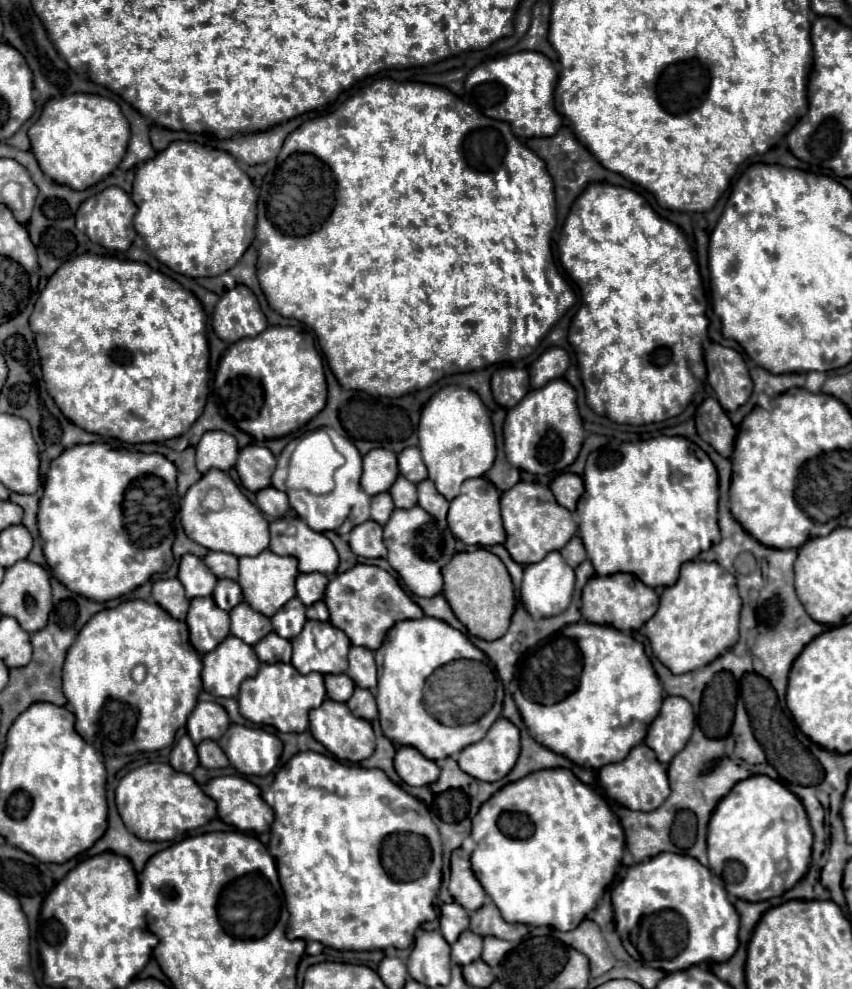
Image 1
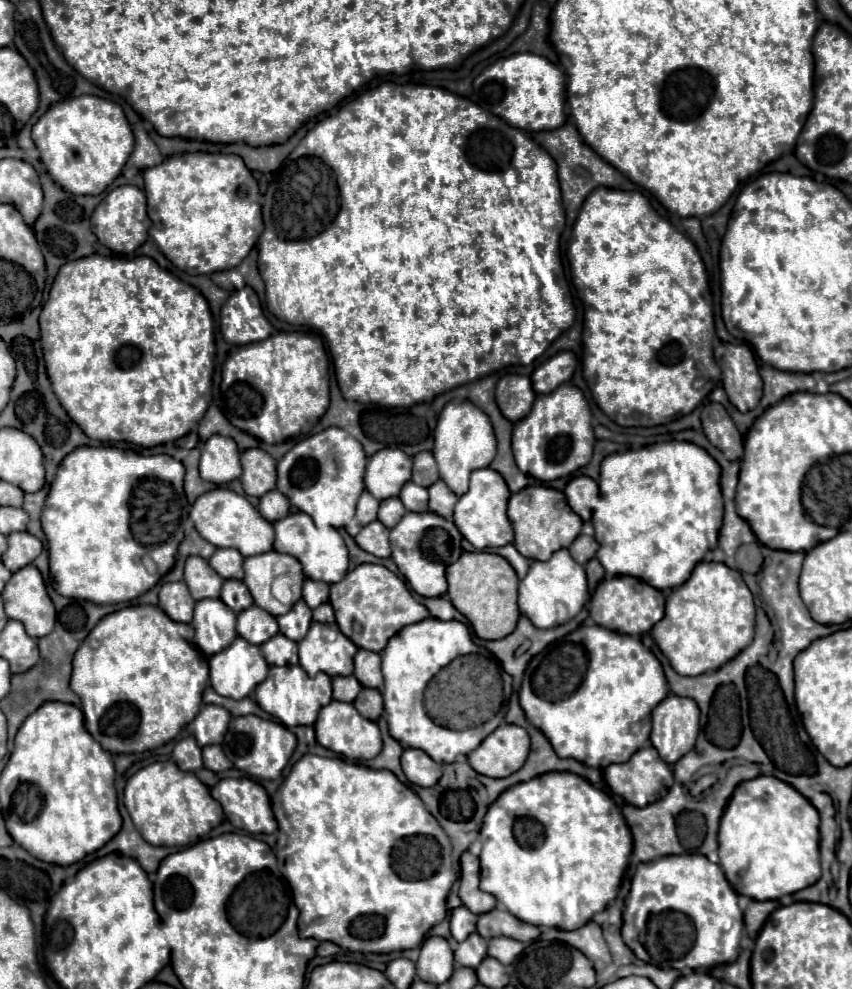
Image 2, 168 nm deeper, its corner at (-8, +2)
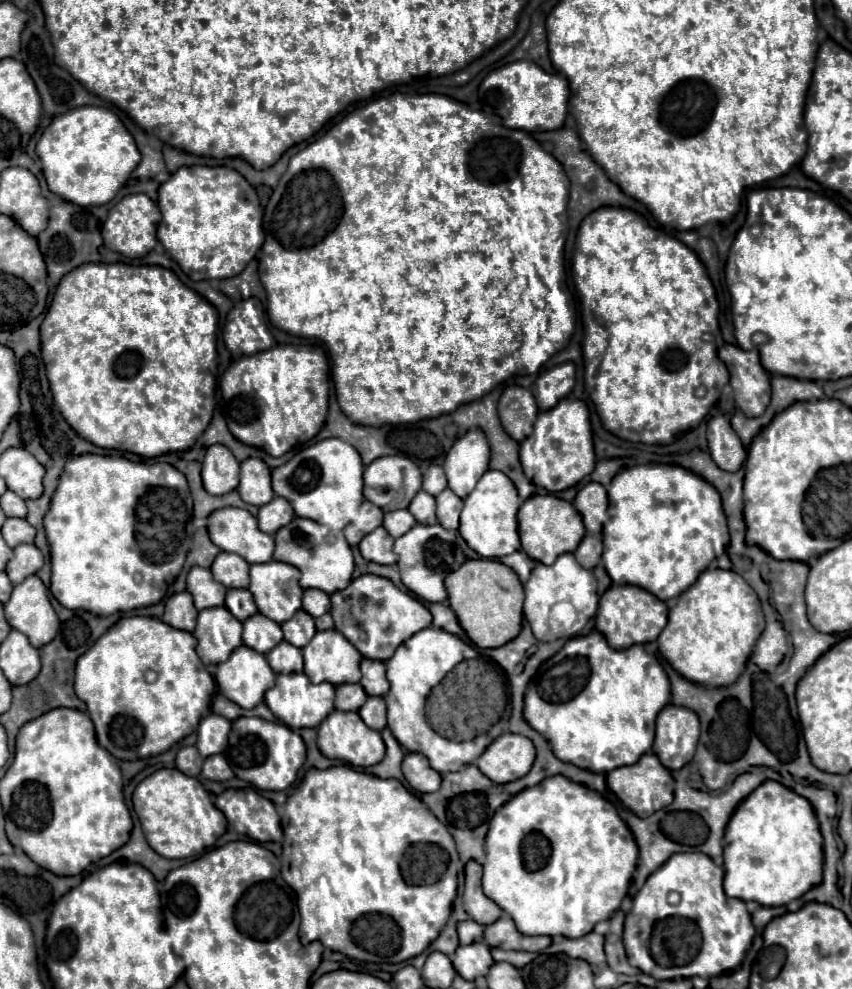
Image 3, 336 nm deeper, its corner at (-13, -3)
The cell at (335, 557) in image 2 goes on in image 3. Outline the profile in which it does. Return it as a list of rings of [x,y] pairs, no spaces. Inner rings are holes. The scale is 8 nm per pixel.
[[[295,517],[289,525],[275,533],[275,561],[285,561],[301,571],[299,585],[303,589],[321,589],[325,593],[335,593],[345,589],[353,575],[353,553],[345,541],[343,531],[333,531],[321,527],[319,523],[303,517]]]

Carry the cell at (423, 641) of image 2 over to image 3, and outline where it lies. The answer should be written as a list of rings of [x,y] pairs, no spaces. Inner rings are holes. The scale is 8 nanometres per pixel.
[[[427,627],[427,629],[421,629],[419,633],[415,633],[411,639],[407,639],[403,645],[399,645],[395,655],[385,663],[386,677],[391,683],[391,689],[385,695],[387,727],[393,731],[393,736],[405,747],[406,751],[425,755],[429,759],[431,767],[439,773],[457,771],[463,765],[473,763],[487,749],[487,745],[505,731],[505,719],[503,719],[497,725],[493,725],[493,733],[485,733],[483,737],[475,737],[471,741],[459,743],[459,741],[449,741],[449,739],[437,735],[427,725],[425,701],[427,701],[427,695],[433,689],[433,685],[437,685],[459,661],[473,659],[477,655],[479,653],[475,651],[474,647],[463,641],[461,637],[447,633],[443,629]]]

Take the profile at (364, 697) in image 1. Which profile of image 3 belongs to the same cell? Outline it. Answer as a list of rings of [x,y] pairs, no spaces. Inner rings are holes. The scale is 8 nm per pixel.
[[[369,697],[365,701],[365,705],[359,709],[359,715],[367,727],[371,727],[375,731],[383,729],[383,725],[387,725],[387,717],[385,717],[387,707],[385,707],[383,697]]]

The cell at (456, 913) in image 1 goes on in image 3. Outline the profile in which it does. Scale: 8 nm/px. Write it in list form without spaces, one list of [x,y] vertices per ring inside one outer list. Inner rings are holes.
[[[473,919],[461,921],[457,925],[457,931],[459,931],[459,943],[461,945],[469,945],[469,943],[475,943],[475,941],[483,941],[483,925],[475,923]]]

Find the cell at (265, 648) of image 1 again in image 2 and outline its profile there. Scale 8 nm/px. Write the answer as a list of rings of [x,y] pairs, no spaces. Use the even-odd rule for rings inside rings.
[[[276,634],[262,646],[262,656],[266,656],[266,662],[270,666],[286,666],[286,664],[298,664],[298,644],[292,640],[286,640],[286,636]]]

